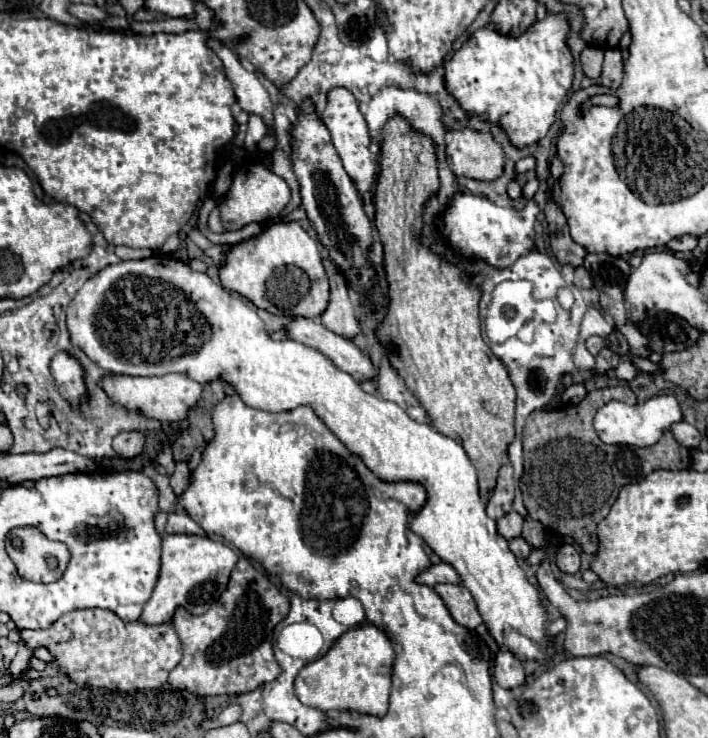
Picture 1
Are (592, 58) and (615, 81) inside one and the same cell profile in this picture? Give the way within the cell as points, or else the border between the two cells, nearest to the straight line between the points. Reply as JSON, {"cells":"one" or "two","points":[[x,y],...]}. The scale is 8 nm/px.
{"cells":"two","points":[[598,81],[601,76],[604,61],[604,50]]}

